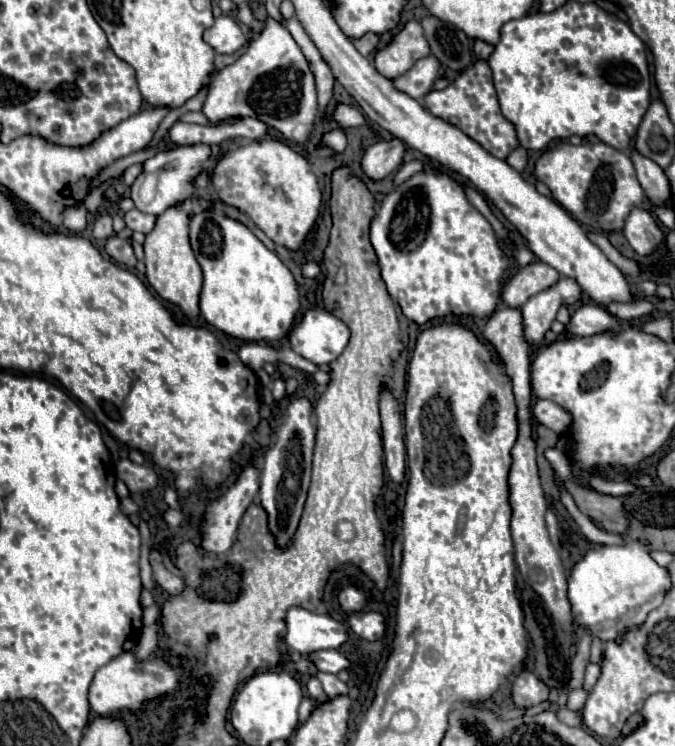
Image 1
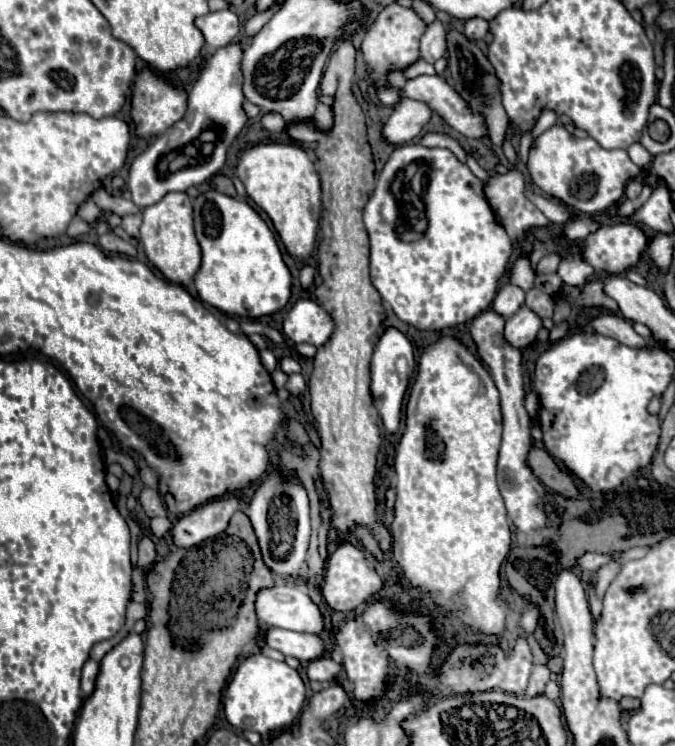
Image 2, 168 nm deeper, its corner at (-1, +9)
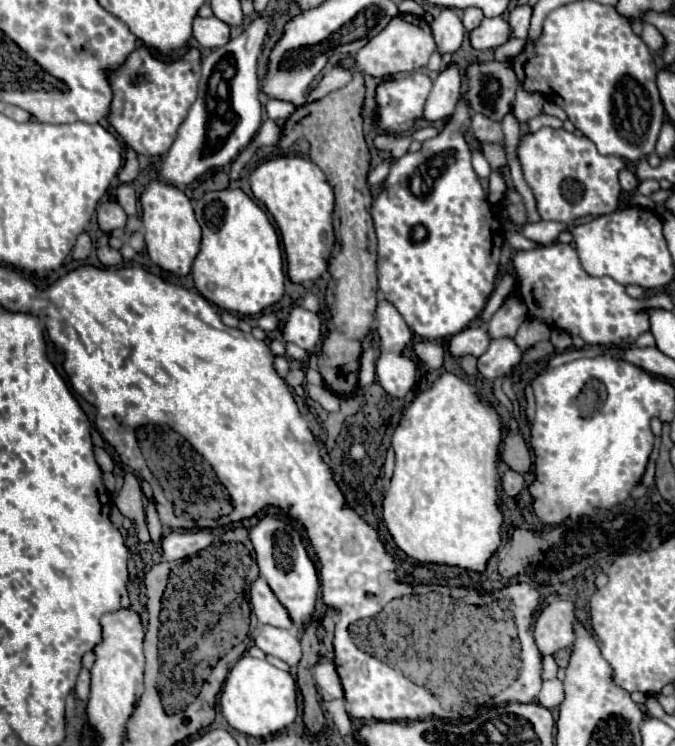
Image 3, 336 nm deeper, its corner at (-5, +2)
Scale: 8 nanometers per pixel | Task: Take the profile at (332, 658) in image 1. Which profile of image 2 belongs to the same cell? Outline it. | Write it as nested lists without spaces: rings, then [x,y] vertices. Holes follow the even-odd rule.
[[[269,629],[265,635],[265,643],[283,655],[297,657],[301,663],[315,661],[325,657],[325,643],[319,635],[307,635],[307,633],[297,633],[297,631],[287,631],[287,629]]]

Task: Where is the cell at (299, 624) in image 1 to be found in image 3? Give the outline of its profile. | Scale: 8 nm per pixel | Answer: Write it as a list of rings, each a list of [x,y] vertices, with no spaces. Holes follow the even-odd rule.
[[[261,576],[251,584],[251,606],[259,622],[287,628],[287,630],[293,628],[293,622],[287,610],[283,610],[283,606],[279,604],[279,600],[275,598],[275,594],[271,592],[271,588]]]

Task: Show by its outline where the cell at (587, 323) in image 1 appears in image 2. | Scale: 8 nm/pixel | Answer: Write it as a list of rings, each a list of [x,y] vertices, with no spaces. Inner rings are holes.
[[[599,313],[589,321],[589,327],[601,335],[611,335],[621,343],[627,343],[629,347],[643,347],[645,343],[645,339],[635,333],[633,325],[615,313]]]

